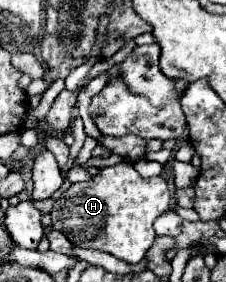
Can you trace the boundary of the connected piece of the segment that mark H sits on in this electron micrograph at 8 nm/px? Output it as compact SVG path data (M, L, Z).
M119 162L111 168L101 168L89 182L71 184L55 202L51 218L53 228L65 234L73 246L103 250L129 264L137 264L155 240L153 220L171 208L173 196L163 176L141 178L131 164Z

